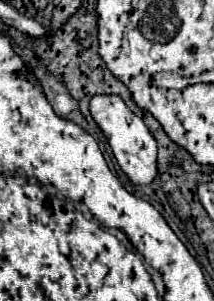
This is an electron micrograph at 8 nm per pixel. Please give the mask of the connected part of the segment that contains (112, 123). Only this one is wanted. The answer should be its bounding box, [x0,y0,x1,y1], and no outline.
[90,95,158,185]

